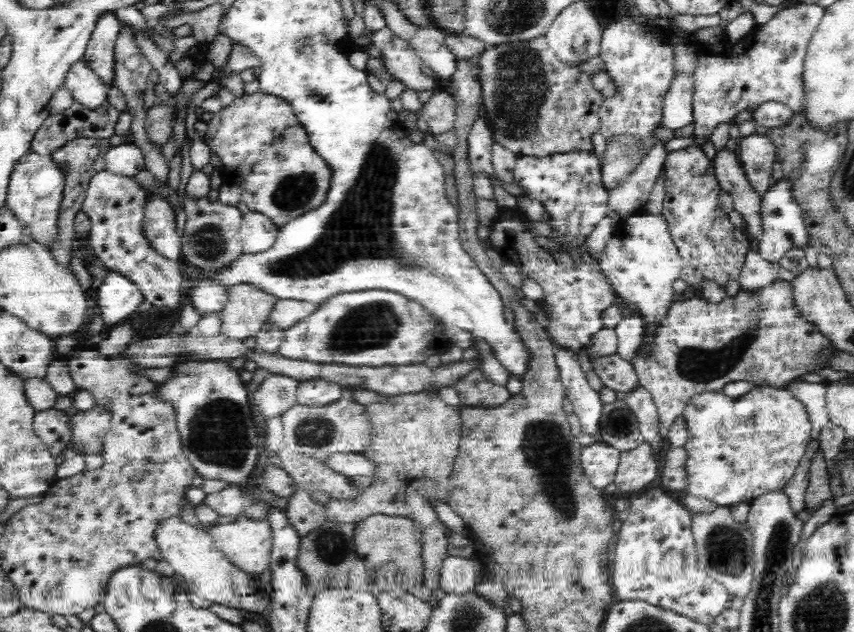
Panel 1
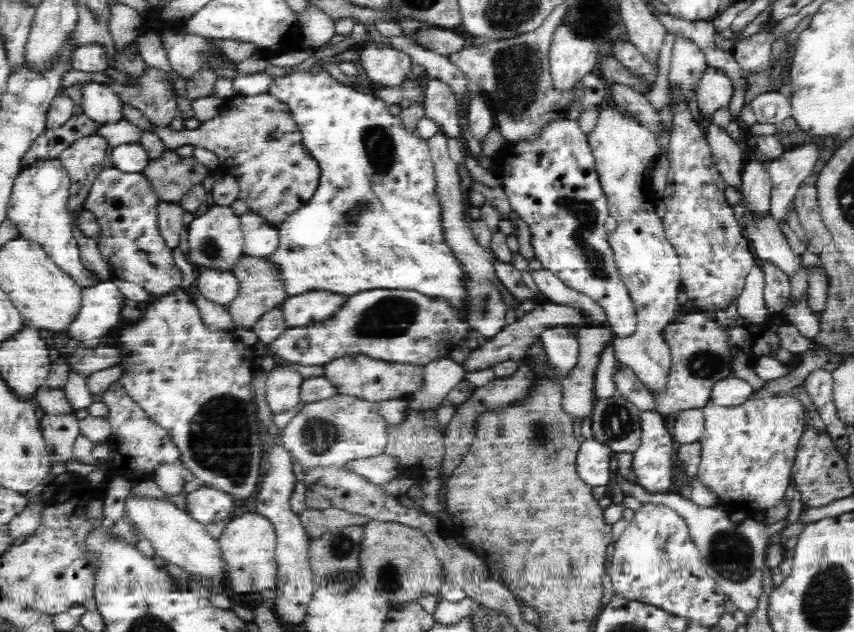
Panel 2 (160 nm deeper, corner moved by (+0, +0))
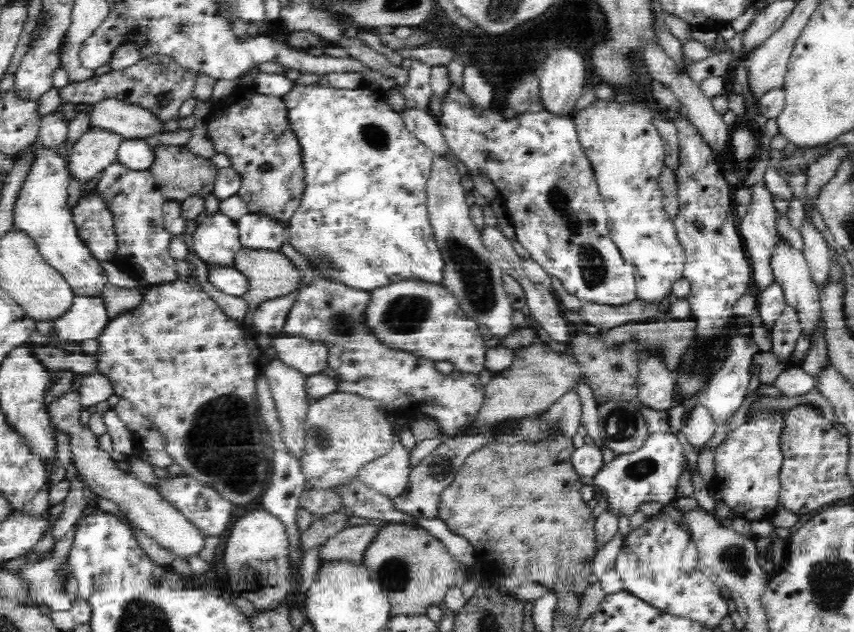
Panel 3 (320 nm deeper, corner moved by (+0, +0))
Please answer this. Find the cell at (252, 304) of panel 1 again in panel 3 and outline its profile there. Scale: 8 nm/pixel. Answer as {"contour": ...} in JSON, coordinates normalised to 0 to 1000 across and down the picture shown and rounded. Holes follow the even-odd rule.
{"contour":[[[282,389],[274,405],[273,421],[286,434],[292,446],[292,457],[282,470],[289,478],[293,494],[316,472],[335,468],[340,460],[351,459],[351,449],[356,449],[351,427],[329,396],[297,396]]]}

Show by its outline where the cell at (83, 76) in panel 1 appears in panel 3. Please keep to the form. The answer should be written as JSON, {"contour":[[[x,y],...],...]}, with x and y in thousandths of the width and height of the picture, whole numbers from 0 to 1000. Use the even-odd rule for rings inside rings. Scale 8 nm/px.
{"contour":[[[125,155],[109,165],[107,199],[143,214],[148,222],[185,218],[193,209],[193,191],[165,168]]]}

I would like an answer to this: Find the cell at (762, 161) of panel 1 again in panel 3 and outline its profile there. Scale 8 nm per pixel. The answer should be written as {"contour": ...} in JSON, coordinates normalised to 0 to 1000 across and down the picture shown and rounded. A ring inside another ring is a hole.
{"contour":[[[895,288],[888,290],[879,297],[879,323],[876,328],[876,339],[865,350],[865,369],[870,386],[874,388],[874,399],[878,407],[878,424],[881,427],[881,453],[885,456],[883,465],[888,468],[893,459],[907,446],[903,408],[910,383],[913,380],[909,361],[910,334],[904,320],[904,305],[899,302]]]}

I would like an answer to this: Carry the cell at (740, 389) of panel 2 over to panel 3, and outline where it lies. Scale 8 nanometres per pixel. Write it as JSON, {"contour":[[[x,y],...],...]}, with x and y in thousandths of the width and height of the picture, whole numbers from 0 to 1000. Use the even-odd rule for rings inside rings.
{"contour":[[[857,528],[852,538],[852,554],[848,563],[843,585],[837,587],[836,595],[831,598],[831,604],[827,606],[820,620],[816,636],[833,652],[836,669],[842,674],[852,671],[852,665],[862,655],[862,650],[869,642],[869,636],[874,630],[874,617],[876,617],[876,604],[878,601],[878,573],[881,563],[890,555],[890,551],[881,536],[879,530]]]}

